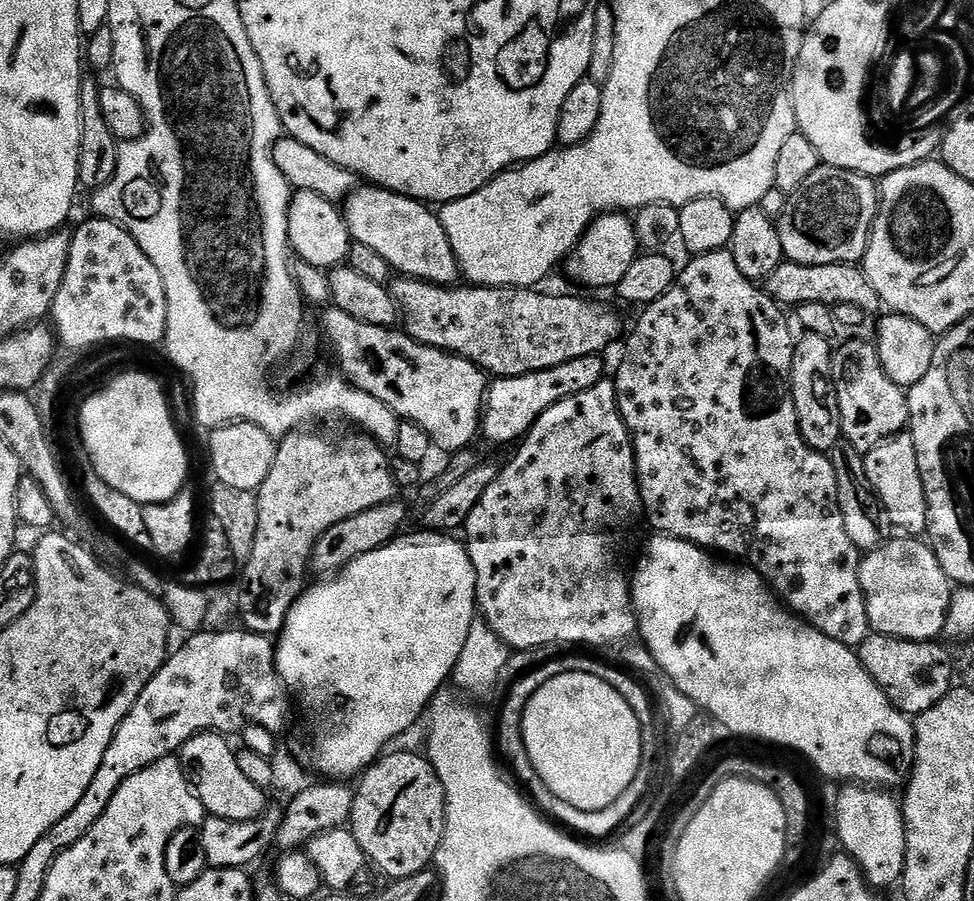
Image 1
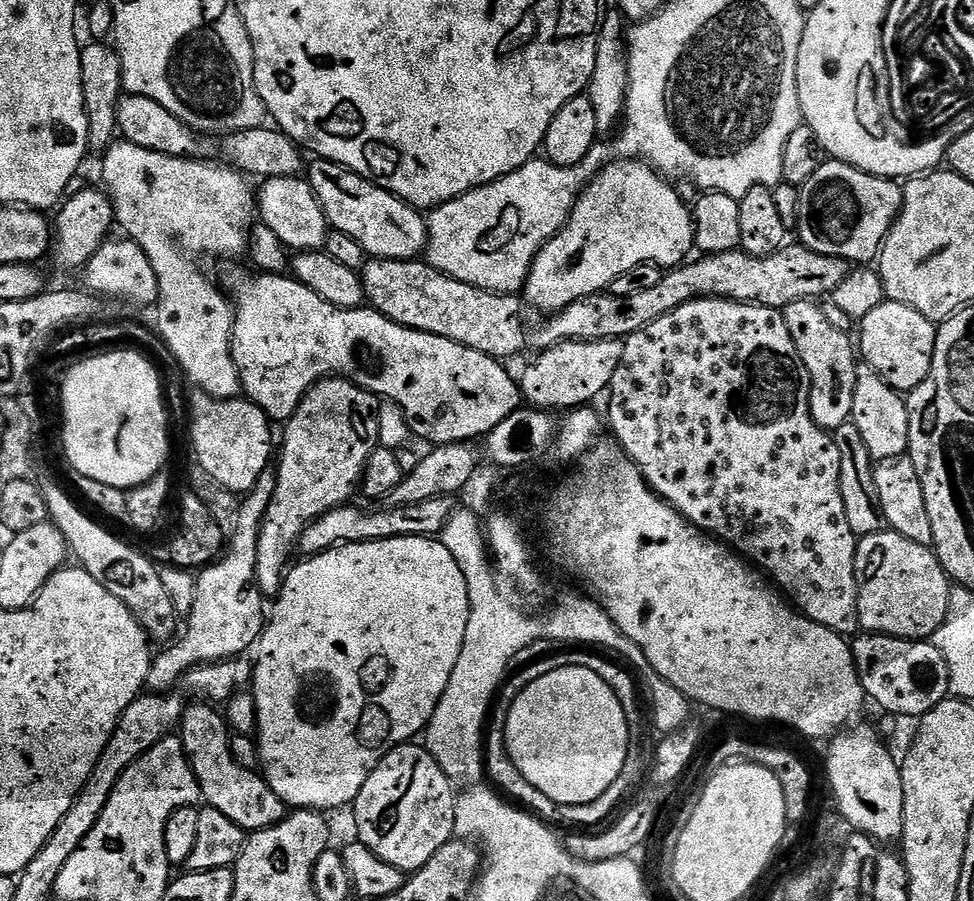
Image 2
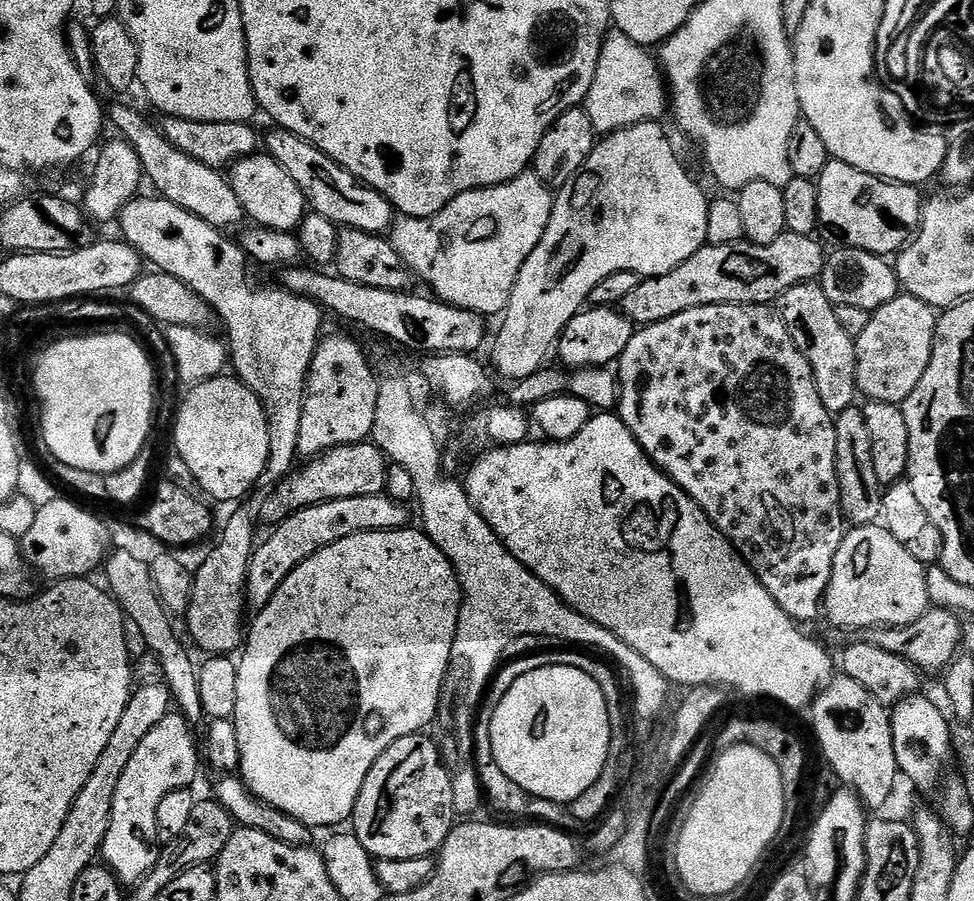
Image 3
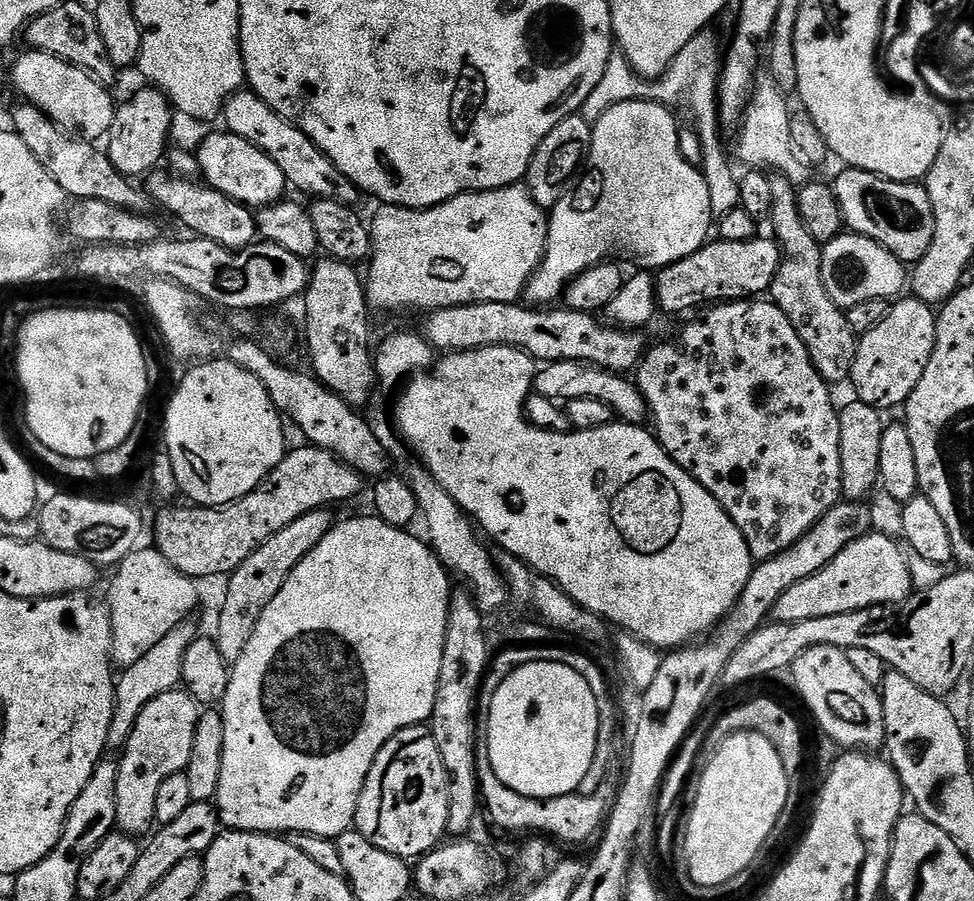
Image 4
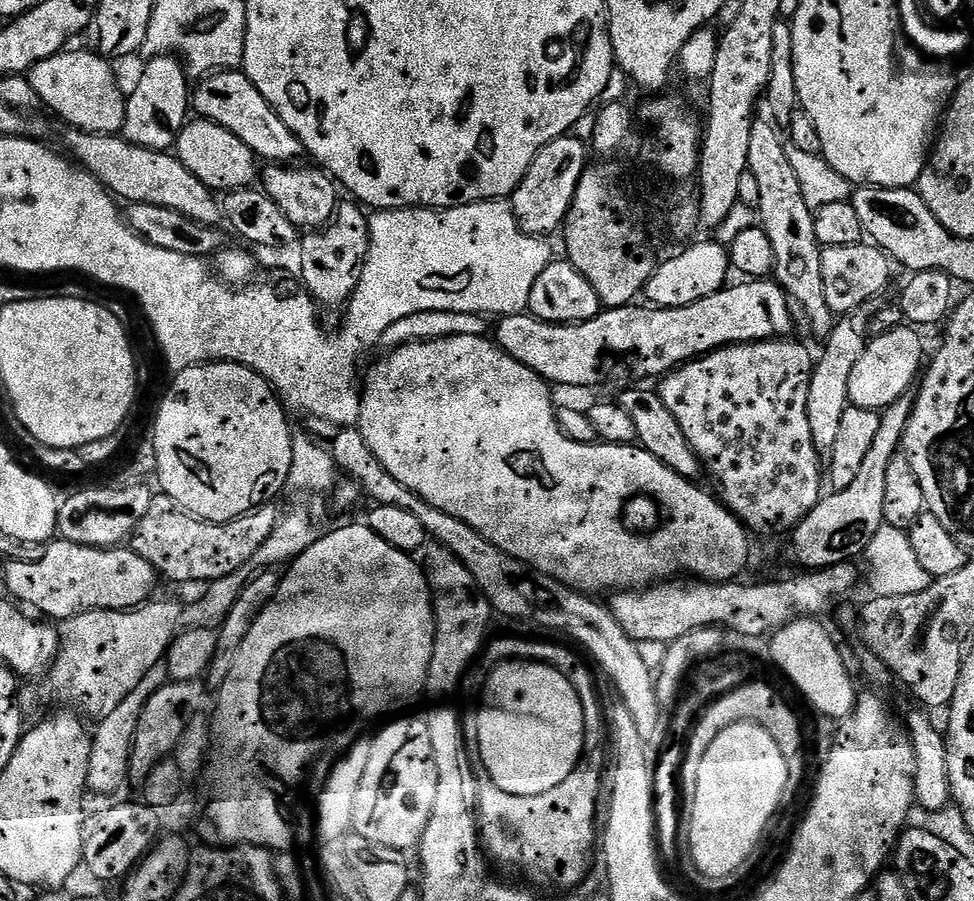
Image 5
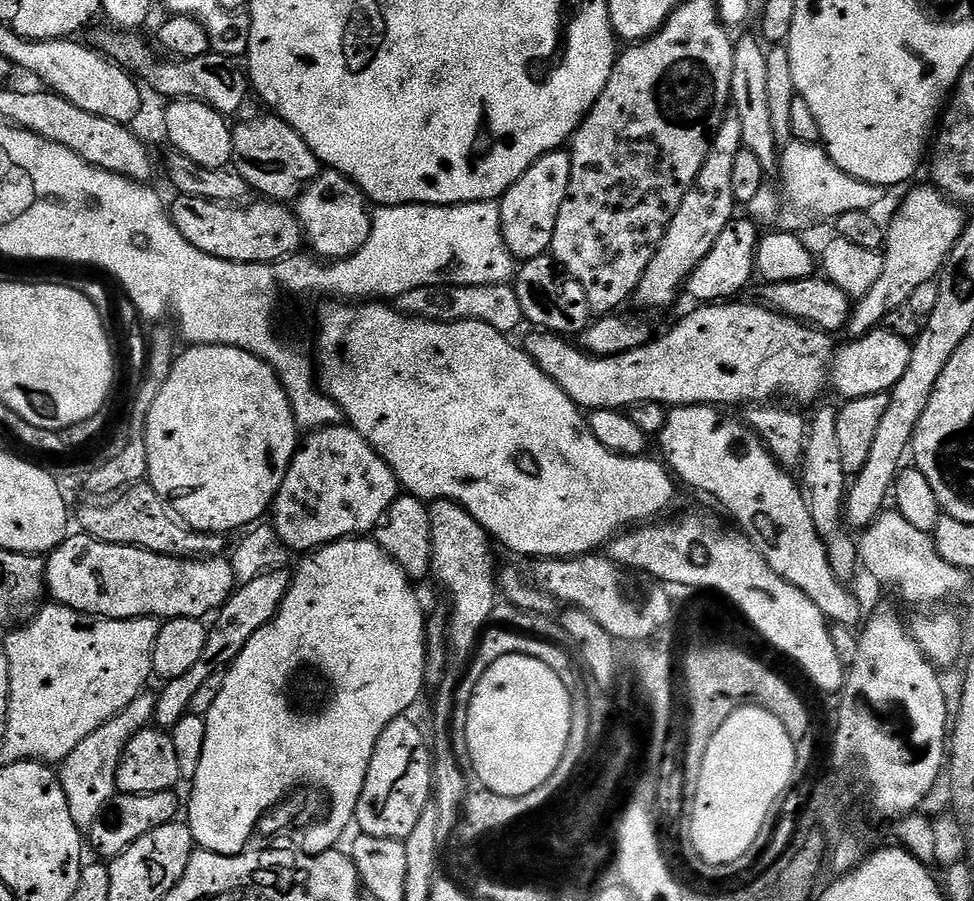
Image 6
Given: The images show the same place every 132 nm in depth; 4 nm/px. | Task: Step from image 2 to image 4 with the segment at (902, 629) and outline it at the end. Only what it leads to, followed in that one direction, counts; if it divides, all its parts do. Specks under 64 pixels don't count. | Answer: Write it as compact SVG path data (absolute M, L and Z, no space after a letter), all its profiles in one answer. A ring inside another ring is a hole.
M879 530L858 538L842 550L825 568L810 578L802 578L798 586L790 586L772 608L779 623L806 622L806 618L827 618L829 614L846 614L863 608L899 606L913 595L912 575L906 566L905 549Z

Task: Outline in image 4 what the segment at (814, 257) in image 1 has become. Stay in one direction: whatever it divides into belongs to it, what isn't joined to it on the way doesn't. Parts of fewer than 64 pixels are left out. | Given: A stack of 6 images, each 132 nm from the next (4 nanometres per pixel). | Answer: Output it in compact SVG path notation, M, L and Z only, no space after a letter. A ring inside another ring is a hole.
M845 167L844 173L834 180L836 197L844 215L844 223L855 235L865 236L878 242L890 254L894 254L905 266L914 266L930 250L934 238L934 214L930 206L928 189L920 182L888 180L884 176L875 176L861 168Z

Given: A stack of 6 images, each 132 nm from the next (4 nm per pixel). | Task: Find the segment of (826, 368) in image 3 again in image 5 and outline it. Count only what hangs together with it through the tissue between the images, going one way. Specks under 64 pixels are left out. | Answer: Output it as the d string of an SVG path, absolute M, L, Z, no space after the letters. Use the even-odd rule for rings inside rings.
M757 115L752 121L748 171L758 178L758 224L772 243L775 279L797 305L804 304L804 316L813 334L827 338L832 333L834 313L826 302L826 286L822 286L822 245L814 234L816 217L802 194L802 182L798 182L792 165L789 145L779 131L776 121L767 115Z

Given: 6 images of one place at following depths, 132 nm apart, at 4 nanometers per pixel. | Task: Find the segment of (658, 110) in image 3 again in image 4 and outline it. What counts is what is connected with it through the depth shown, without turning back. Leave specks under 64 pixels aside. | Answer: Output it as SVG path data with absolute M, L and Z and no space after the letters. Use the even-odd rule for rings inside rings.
M712 28L704 29L694 38L690 38L657 81L644 81L643 77L633 72L623 53L614 52L610 62L607 63L602 81L591 91L590 98L583 104L580 115L585 121L593 124L610 106L620 102L650 99L656 104L678 108L678 105L688 99L690 112L694 118L692 126L703 148L700 169L706 178L707 189L710 190L712 217L719 220L730 210L739 207L740 184L728 162L720 132L722 125L719 117L719 79L722 67L722 42L720 44L713 30Z

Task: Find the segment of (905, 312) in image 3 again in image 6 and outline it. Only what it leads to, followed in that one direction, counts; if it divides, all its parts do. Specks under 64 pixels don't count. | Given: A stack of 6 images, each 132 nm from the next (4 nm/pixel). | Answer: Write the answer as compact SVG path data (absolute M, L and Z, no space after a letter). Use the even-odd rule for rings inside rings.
M712 302L707 306L696 306L689 316L684 316L672 332L657 335L643 348L629 352L619 352L613 356L594 356L583 347L575 348L571 339L558 336L554 332L533 331L526 343L530 359L541 368L554 383L561 388L581 410L614 408L631 410L638 404L658 402L665 406L682 404L748 404L760 406L772 402L775 396L793 396L800 404L811 400L819 401L824 391L831 386L845 401L857 400L863 396L873 396L879 392L889 393L892 387L906 374L906 366L912 361L912 344L898 334L887 330L873 330L867 336L849 339L836 352L836 344L831 335L813 328L793 316L785 316L763 303L736 304L740 302Z

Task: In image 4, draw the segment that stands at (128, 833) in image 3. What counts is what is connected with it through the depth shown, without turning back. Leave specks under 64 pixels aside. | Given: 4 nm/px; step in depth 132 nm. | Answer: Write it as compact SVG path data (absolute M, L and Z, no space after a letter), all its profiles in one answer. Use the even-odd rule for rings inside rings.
M177 690L158 694L154 702L146 702L134 730L118 756L118 782L116 783L116 822L121 832L133 837L153 827L154 798L166 778L183 772L190 762L190 750L194 750L194 730L202 711L193 696Z

